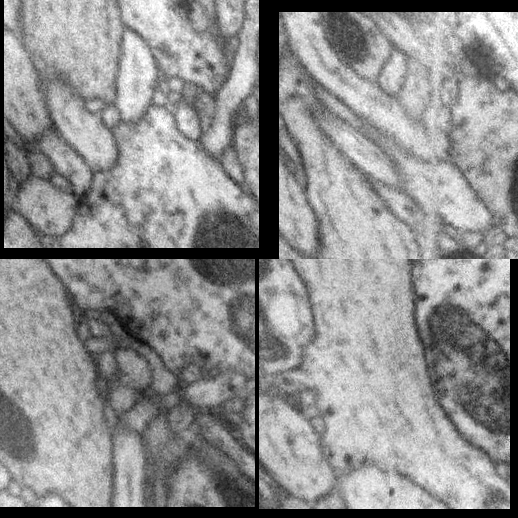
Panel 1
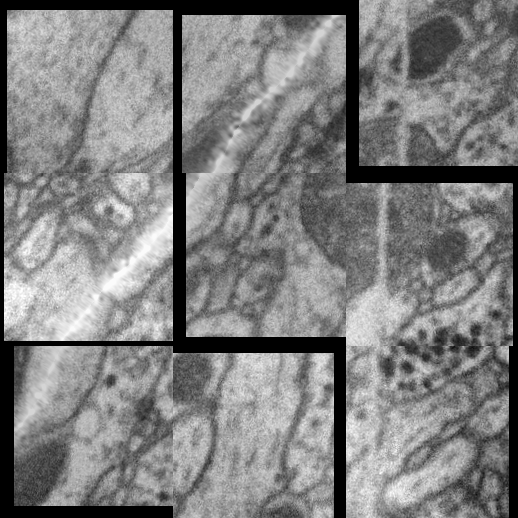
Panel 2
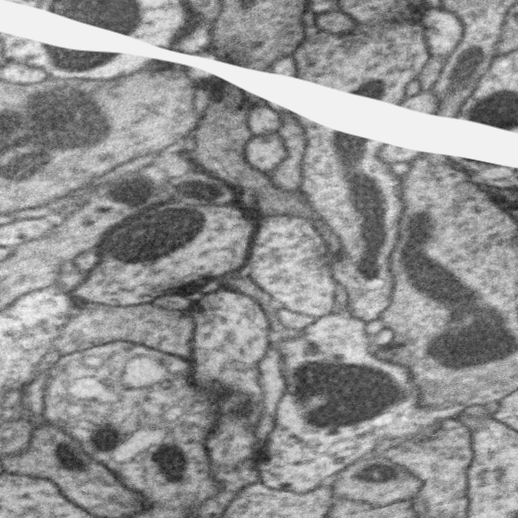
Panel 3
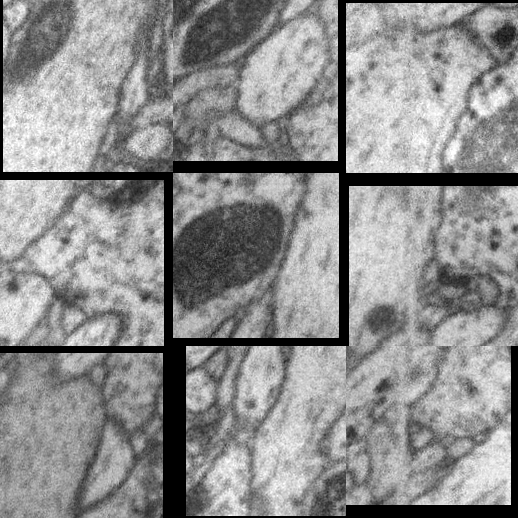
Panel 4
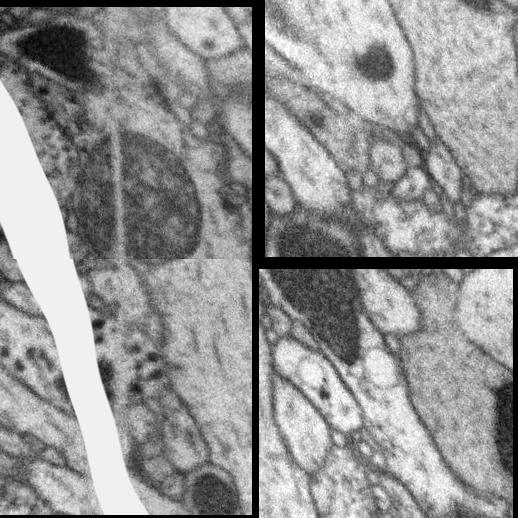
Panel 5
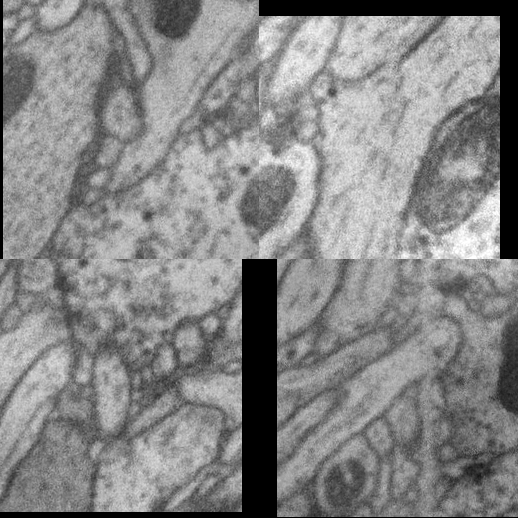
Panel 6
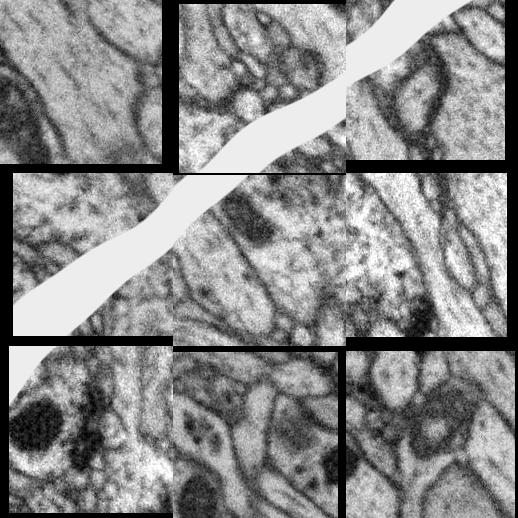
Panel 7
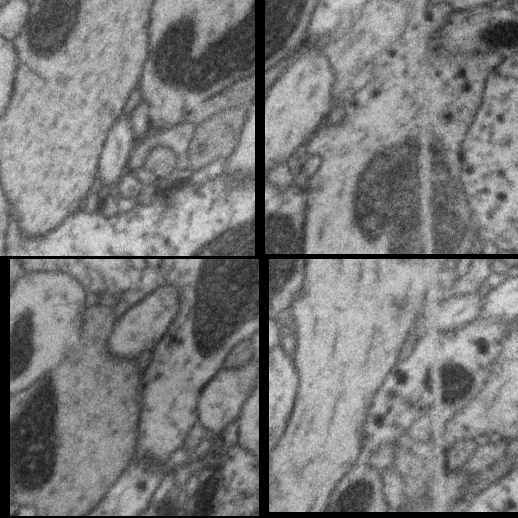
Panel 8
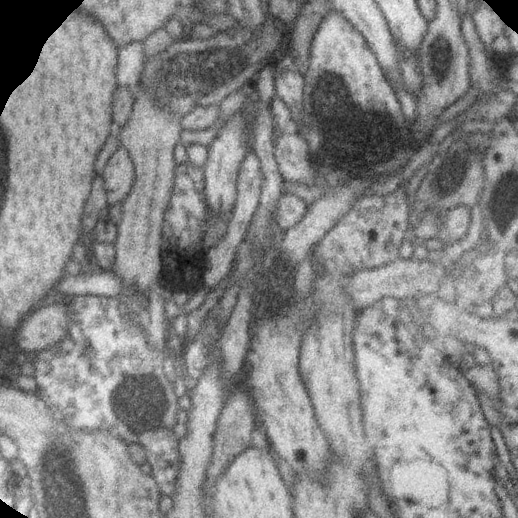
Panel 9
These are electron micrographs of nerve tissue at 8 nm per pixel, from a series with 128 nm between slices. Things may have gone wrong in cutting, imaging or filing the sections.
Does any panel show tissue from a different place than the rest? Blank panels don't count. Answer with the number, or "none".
3

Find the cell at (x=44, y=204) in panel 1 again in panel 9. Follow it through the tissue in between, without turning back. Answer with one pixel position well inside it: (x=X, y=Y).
(x=120, y=175)

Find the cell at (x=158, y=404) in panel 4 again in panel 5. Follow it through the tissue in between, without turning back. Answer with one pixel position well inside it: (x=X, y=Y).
(x=309, y=372)

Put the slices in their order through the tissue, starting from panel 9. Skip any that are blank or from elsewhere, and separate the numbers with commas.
9, 7, 6, 1, 4, 8, 5, 2

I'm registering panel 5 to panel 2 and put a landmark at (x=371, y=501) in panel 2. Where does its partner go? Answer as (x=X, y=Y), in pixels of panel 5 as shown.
(x=88, y=503)

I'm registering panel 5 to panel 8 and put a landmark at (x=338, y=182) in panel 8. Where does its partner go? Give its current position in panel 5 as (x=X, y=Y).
(x=196, y=184)

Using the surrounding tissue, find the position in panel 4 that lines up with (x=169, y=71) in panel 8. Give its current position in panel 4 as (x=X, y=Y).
(x=168, y=62)

